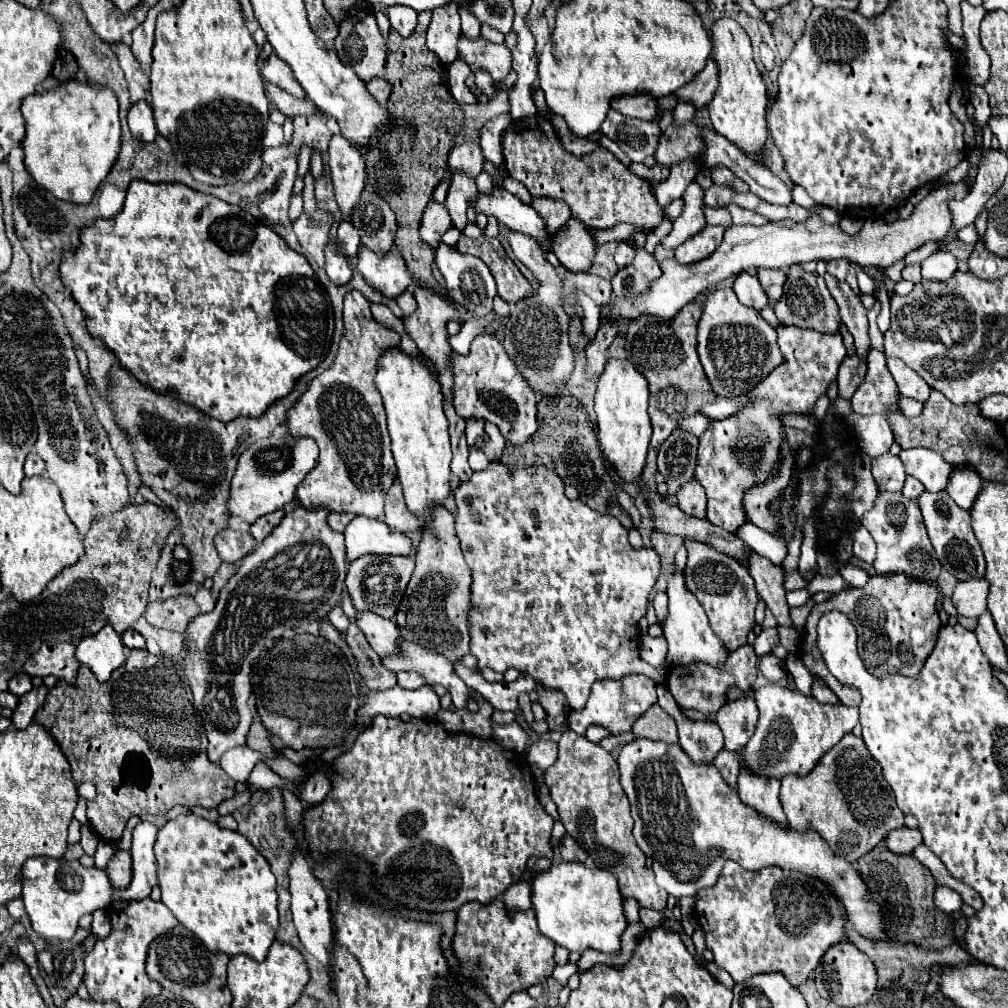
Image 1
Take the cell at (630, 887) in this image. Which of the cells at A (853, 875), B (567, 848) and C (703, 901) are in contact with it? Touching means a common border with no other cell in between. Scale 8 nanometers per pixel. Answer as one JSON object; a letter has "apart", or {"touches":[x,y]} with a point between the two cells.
{"A":{"touches":[632,832]},"B":{"touches":[577,843]},"C":"apart"}

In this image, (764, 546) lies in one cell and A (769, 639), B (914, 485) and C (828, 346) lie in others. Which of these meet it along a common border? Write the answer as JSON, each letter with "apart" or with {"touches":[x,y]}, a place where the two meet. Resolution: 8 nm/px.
{"A":"apart","B":"apart","C":{"touches":[742,526]}}

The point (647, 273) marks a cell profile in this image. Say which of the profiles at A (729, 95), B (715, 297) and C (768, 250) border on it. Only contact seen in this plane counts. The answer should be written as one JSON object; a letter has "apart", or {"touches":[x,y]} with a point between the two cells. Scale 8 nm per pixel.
{"A":"apart","B":"apart","C":{"touches":[646,288]}}

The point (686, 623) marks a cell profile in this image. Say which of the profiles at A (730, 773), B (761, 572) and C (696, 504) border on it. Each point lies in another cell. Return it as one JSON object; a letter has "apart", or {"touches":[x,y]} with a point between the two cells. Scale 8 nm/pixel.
{"A":"apart","B":"apart","C":"apart"}

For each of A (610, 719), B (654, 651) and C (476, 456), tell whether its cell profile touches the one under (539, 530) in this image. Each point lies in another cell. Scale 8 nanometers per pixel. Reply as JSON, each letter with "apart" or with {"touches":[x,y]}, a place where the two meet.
{"A":{"touches":[613,679]},"B":{"touches":[643,659]},"C":{"touches":[483,469]}}

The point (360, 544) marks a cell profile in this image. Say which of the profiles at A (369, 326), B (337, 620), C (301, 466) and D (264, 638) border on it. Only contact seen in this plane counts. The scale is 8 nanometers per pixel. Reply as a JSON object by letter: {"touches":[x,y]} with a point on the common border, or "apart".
{"A":{"touches":[369,517]},"B":"apart","C":"apart","D":{"touches":[345,548]}}

